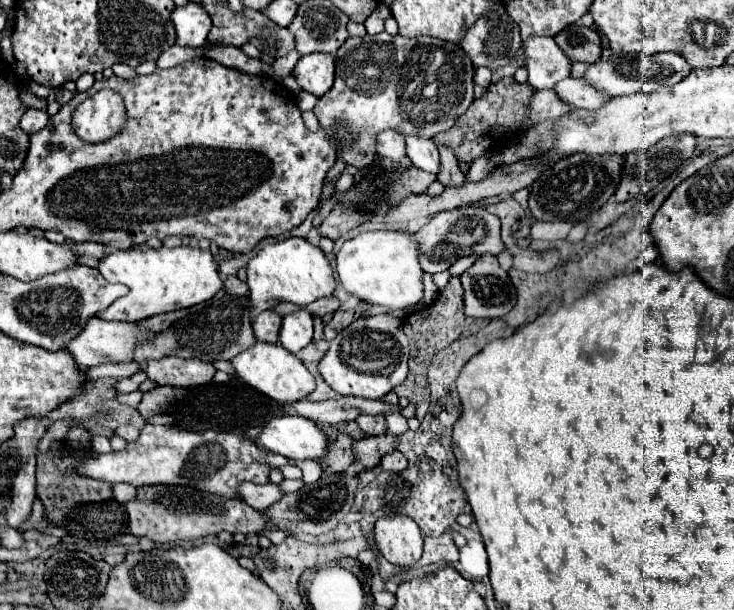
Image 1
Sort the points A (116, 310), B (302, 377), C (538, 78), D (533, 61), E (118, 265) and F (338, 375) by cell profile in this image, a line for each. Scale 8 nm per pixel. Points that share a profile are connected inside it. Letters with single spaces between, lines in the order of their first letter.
A E
B
C D
F

